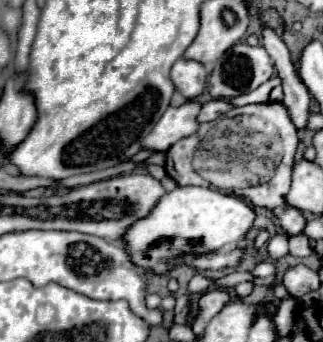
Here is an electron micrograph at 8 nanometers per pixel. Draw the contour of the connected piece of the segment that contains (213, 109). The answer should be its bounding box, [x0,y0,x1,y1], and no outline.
[198,100,232,122]

